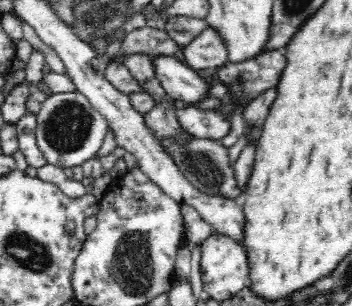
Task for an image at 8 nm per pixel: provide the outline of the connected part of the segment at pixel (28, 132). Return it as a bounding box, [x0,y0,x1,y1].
[16,111,47,169]

